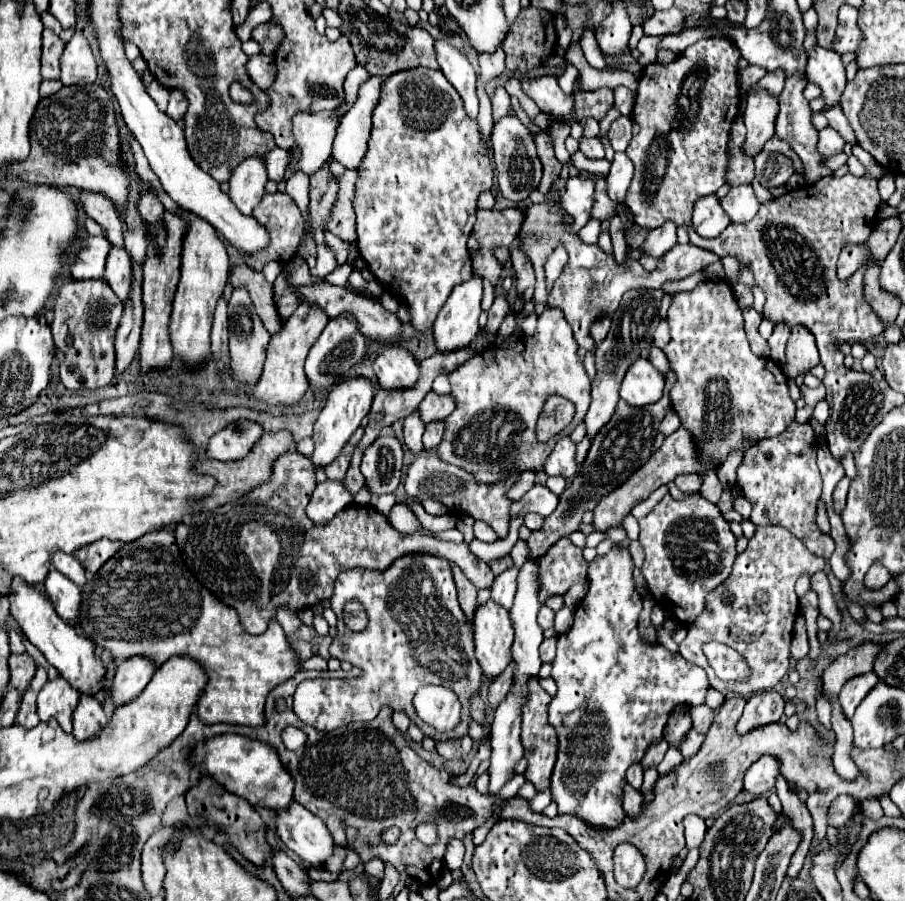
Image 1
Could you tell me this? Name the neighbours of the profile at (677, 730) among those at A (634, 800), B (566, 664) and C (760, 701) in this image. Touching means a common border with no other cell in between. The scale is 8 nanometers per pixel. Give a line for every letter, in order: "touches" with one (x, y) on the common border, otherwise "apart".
A: apart
B: touches (670, 714)
C: apart

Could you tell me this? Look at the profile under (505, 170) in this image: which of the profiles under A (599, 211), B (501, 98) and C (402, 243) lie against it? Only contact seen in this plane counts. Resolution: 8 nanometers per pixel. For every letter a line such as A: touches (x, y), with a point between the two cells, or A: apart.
A: apart
B: touches (502, 117)
C: touches (493, 164)

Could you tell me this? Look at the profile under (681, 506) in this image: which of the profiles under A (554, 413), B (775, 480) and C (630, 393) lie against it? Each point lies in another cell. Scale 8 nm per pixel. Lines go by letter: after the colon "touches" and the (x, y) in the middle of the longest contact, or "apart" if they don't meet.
A: apart
B: apart
C: apart

